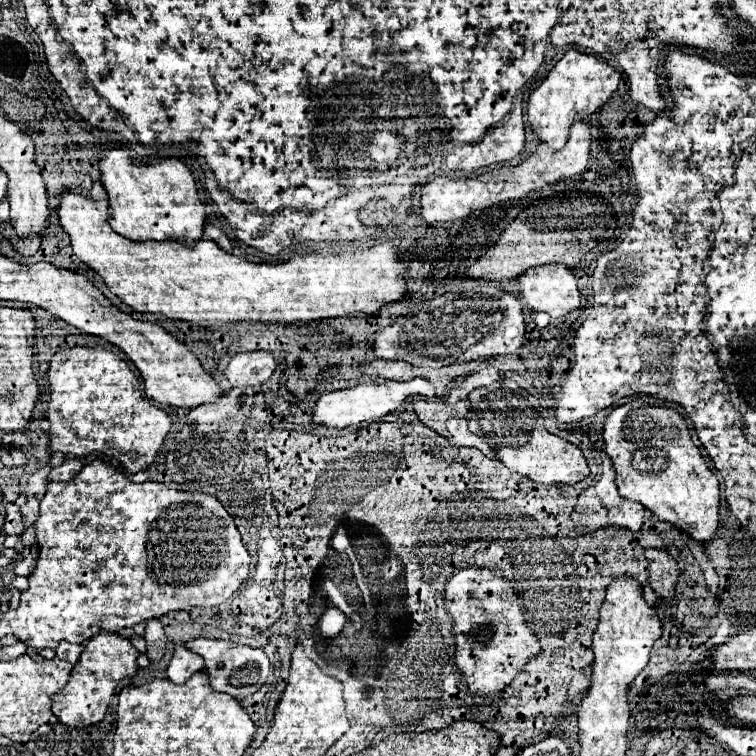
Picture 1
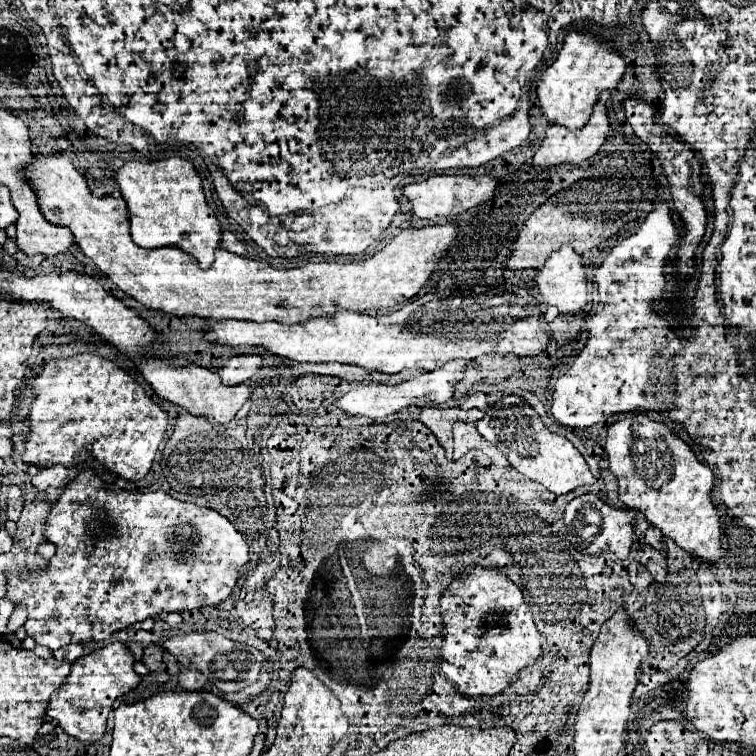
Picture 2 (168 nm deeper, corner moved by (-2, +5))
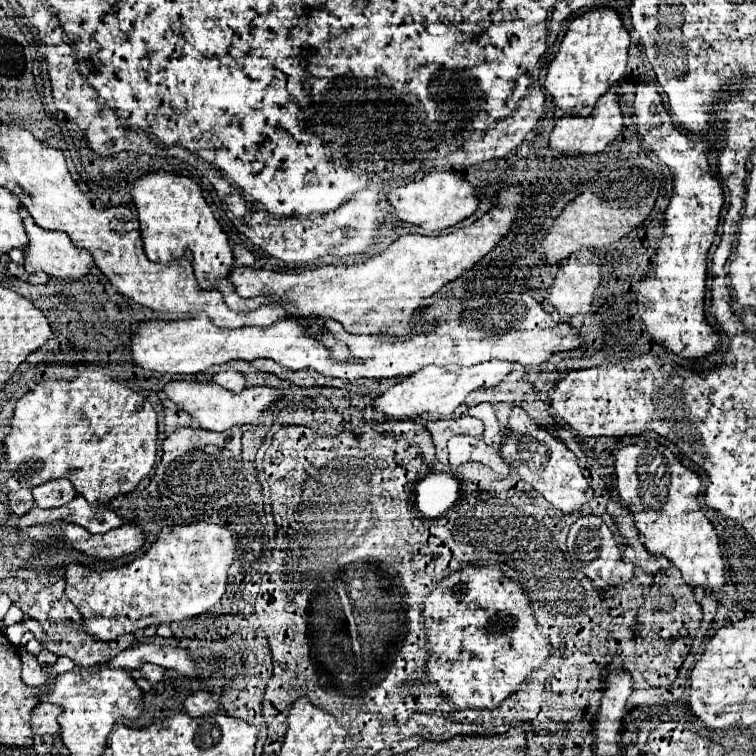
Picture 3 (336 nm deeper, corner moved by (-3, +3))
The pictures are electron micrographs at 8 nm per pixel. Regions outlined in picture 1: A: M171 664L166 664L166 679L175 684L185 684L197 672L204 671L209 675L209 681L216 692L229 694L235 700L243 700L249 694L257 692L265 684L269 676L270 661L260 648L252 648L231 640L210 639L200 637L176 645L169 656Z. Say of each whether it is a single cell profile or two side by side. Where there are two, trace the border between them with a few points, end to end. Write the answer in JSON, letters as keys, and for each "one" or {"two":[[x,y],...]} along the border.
{"A":{"two":[[184,643],[185,647],[195,652],[201,658],[204,670]]}}

